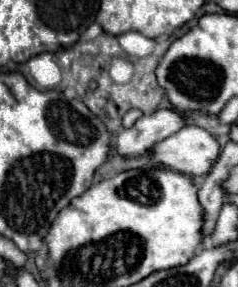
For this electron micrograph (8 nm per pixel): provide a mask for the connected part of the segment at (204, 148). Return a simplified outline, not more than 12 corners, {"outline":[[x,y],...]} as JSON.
{"outline":[[185,125],[149,149],[157,167],[203,175],[219,143]]}

